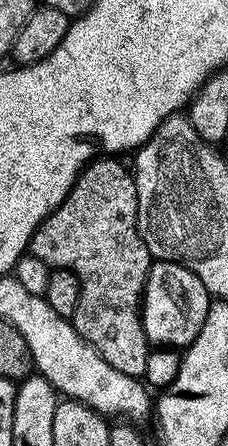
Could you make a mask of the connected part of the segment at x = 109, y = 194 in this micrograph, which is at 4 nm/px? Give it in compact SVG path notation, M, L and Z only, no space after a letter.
M96 158L84 165L82 171L77 175L74 186L68 191L68 197L40 223L40 227L37 228L32 236L30 252L47 264L49 269L69 268L80 279L80 301L76 307L76 313L70 318L72 323L75 324L78 334L86 343L92 344L94 350L98 350L98 354L102 354L102 358L106 358L106 362L110 362L110 366L114 366L114 370L118 370L127 376L140 378L143 377L146 370L146 362L148 361L148 353L150 351L150 345L144 333L142 322L140 321L140 305L144 299L144 283L148 280L148 270L154 263L154 257L143 244L143 240L136 228L138 198L136 197L136 181L133 173L129 169L127 172L116 160L119 159Z

